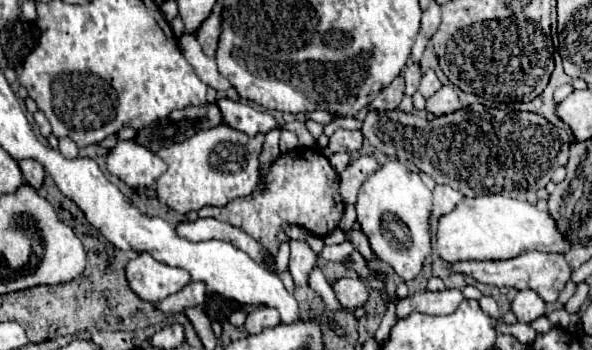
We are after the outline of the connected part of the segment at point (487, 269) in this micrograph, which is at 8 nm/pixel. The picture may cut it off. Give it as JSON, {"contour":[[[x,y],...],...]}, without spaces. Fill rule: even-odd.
{"contour":[[[525,252],[525,254],[515,256],[511,260],[485,260],[485,262],[459,260],[459,262],[451,262],[449,268],[453,272],[473,276],[477,282],[491,284],[497,288],[507,286],[507,288],[517,288],[517,290],[525,290],[525,288],[535,290],[547,304],[557,302],[559,292],[563,290],[563,286],[571,278],[571,268],[565,262],[565,258],[561,254],[553,254],[553,252]]]}

